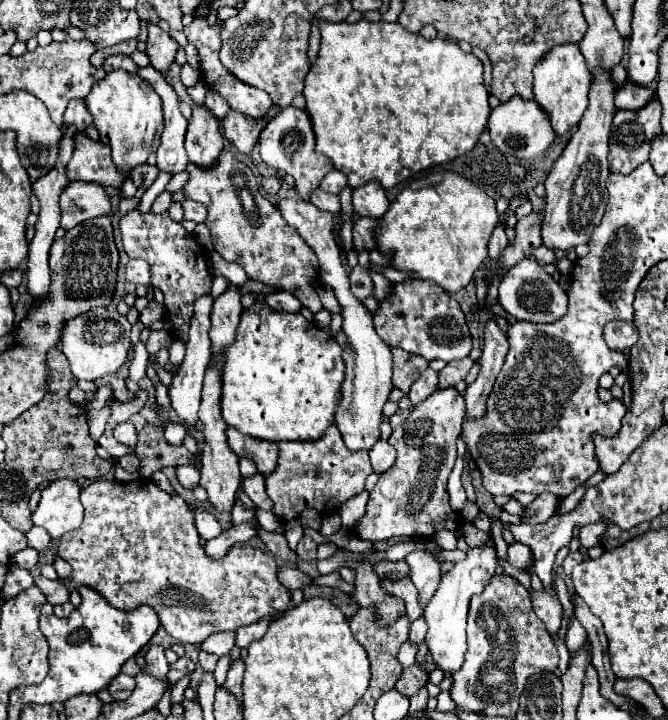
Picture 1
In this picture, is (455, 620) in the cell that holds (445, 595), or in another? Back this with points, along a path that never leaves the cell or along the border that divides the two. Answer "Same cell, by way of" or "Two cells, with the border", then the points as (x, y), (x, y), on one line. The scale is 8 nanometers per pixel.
Same cell, by way of (449, 607)

